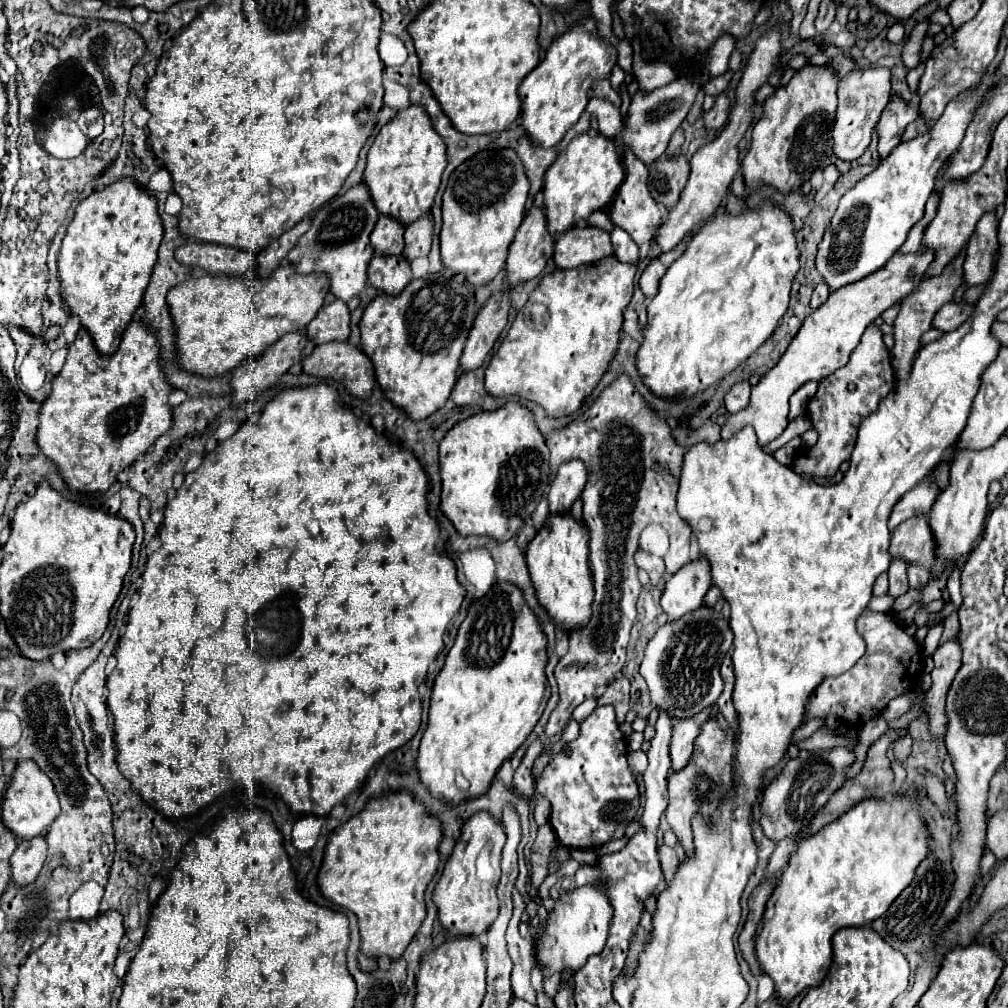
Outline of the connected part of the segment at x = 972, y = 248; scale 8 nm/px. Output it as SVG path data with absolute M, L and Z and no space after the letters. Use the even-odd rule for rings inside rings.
M986 213L970 241L968 241L968 247L966 247L966 259L964 259L964 281L968 283L968 287L972 285L980 285L984 281L990 279L992 275L992 255L996 251L996 233L998 233L998 227L996 227L996 219L994 219L994 213Z

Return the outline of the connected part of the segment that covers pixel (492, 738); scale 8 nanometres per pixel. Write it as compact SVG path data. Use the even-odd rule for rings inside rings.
M496 581L484 597L470 605L468 615L458 629L456 641L446 655L446 663L434 679L428 727L418 751L416 767L420 771L420 779L434 797L456 805L460 801L484 795L500 765L526 741L550 699L550 685L544 675L548 663L546 645L548 641L540 619L536 613L532 613L524 593L514 583ZM454 769L460 769L470 781L468 791L460 791L456 787Z

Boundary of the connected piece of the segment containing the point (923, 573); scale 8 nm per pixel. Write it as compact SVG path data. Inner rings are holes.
M918 563L908 565L908 581L912 587L922 587L928 579L930 579L930 571L924 565L922 567Z

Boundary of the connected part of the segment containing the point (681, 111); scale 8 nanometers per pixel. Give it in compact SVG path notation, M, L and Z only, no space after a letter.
M672 81L666 87L654 91L638 89L630 101L628 115L624 119L624 127L620 133L620 141L628 145L634 151L634 155L642 159L646 165L650 165L650 161L660 159L666 153L670 135L682 125L682 121L690 113L698 89L700 85L696 81Z

